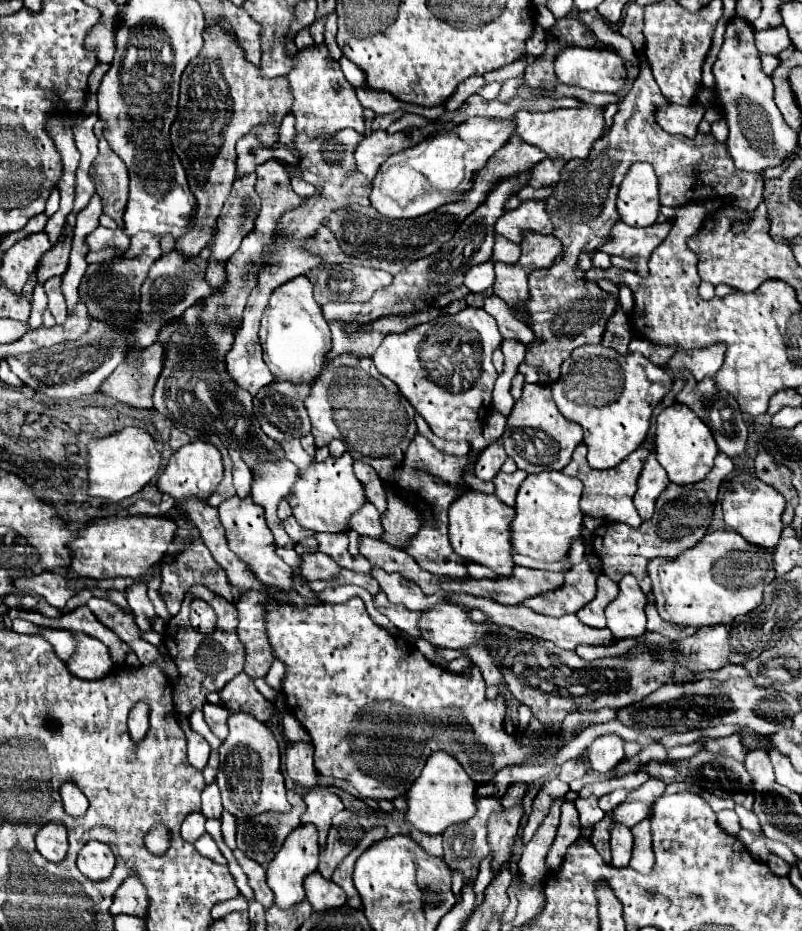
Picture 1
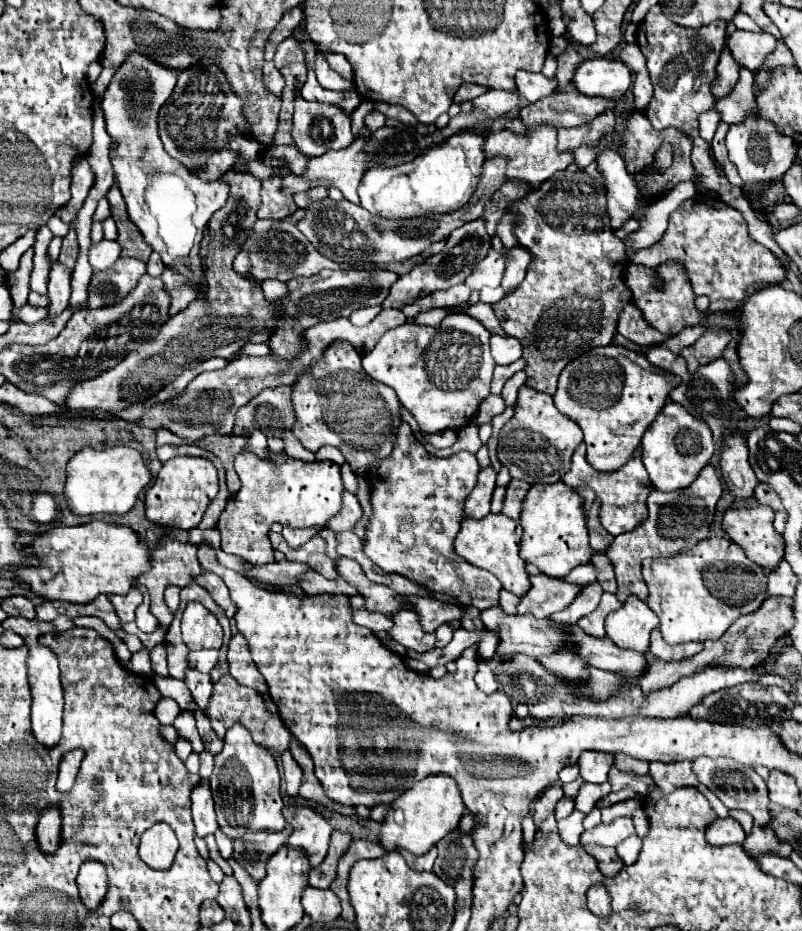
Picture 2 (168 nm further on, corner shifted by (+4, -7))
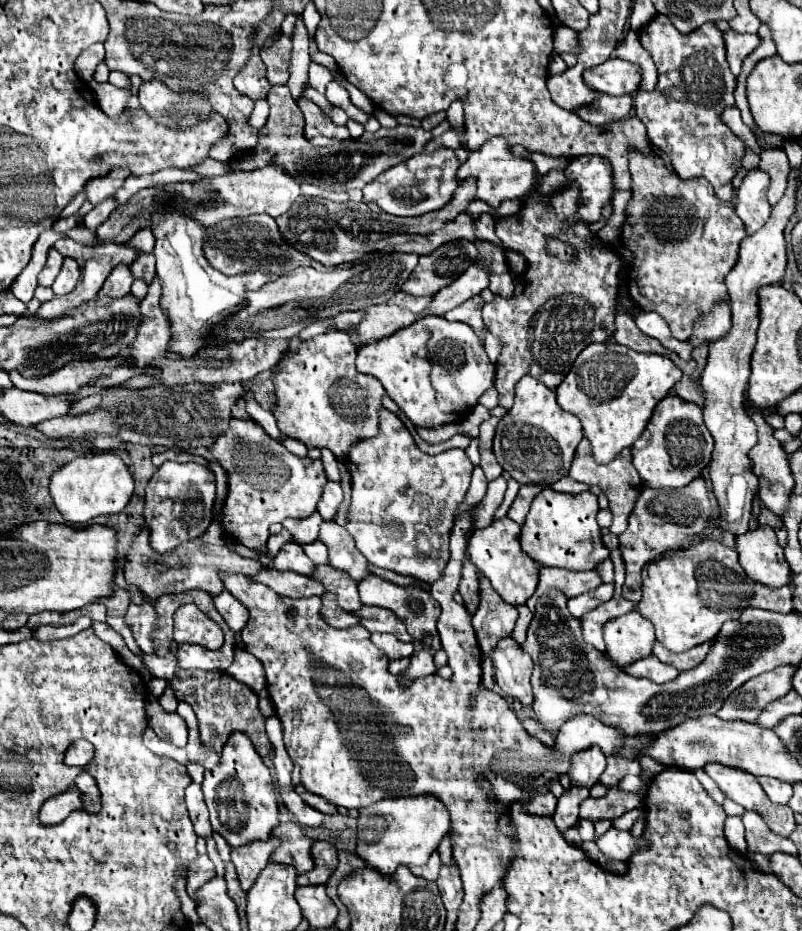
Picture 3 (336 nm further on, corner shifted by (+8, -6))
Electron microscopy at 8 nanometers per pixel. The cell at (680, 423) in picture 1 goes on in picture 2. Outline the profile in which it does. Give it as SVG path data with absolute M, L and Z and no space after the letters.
M668 401L650 429L642 437L642 461L650 475L650 481L660 491L678 491L688 487L702 467L710 461L714 455L716 445L712 439L712 431L706 427L706 423L694 419L684 407L678 403Z

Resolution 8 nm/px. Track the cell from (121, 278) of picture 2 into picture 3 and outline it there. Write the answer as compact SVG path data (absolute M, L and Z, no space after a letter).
M116 266L110 274L110 278L104 282L100 296L110 296L110 298L122 298L130 292L134 278L128 266Z

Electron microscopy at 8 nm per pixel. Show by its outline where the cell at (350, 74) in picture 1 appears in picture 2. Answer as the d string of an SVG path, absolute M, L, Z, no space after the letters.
M324 49L324 55L326 55L328 63L330 63L330 65L334 65L334 71L336 71L336 73L340 73L340 75L342 75L344 79L348 79L348 81L352 81L352 79L354 79L352 65L348 63L348 59L346 59L344 55L332 55L332 53L328 53L326 49Z

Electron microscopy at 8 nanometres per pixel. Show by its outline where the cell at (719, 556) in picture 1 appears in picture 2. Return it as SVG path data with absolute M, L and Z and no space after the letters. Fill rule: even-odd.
M726 537L702 539L692 549L674 557L646 559L642 575L648 585L648 605L660 619L668 645L718 639L740 615L754 613L766 599L766 575L744 551ZM660 597L660 611L658 611Z

